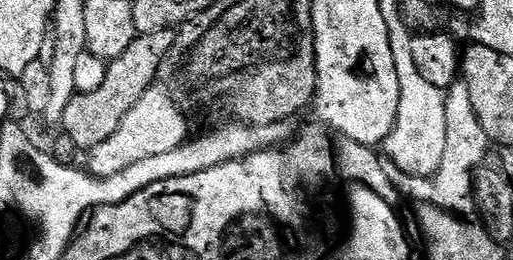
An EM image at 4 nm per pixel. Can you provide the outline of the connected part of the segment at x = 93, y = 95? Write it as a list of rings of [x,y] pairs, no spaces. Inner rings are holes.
[[[171,29],[136,36],[134,43],[130,43],[122,55],[107,62],[105,79],[94,91],[76,92],[70,99],[62,122],[65,135],[83,151],[98,147],[98,143],[106,143],[106,139],[118,131],[122,119],[134,111],[134,103],[138,103],[138,99],[157,84],[160,68],[170,47],[174,47],[175,38],[176,34]]]

